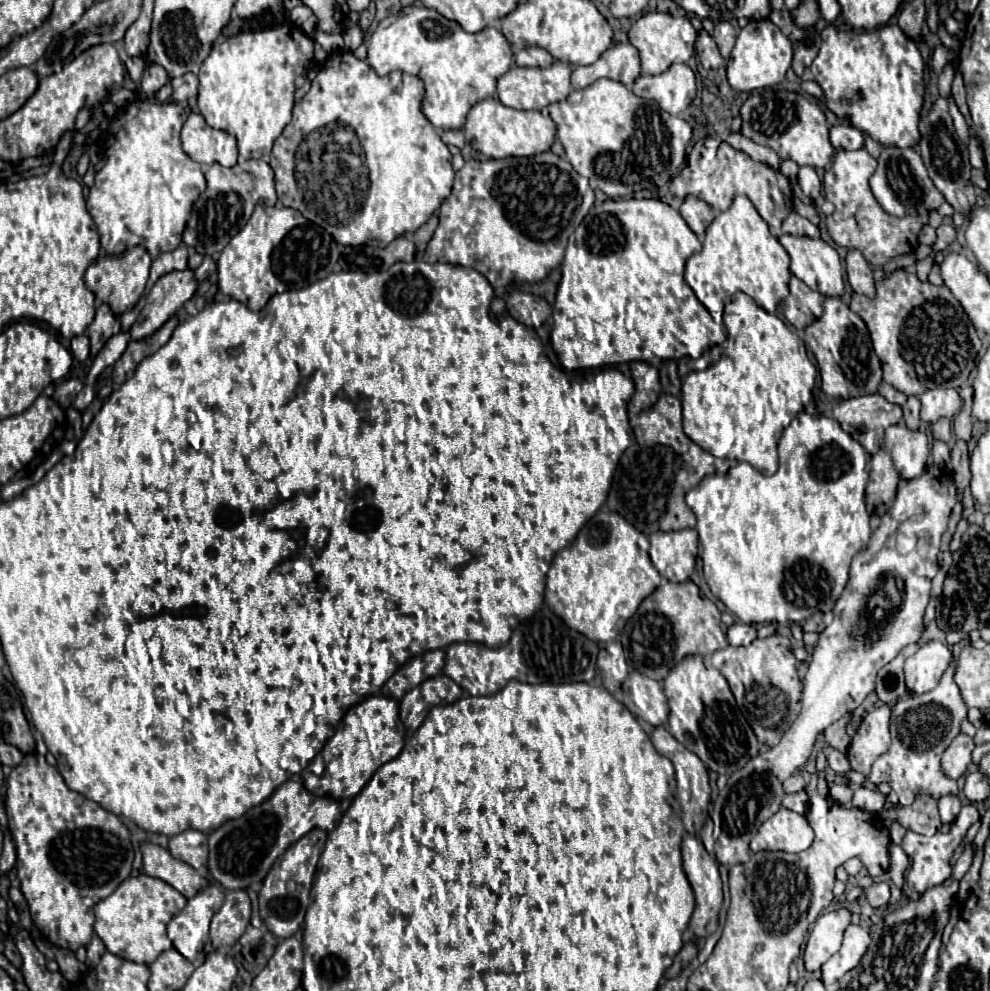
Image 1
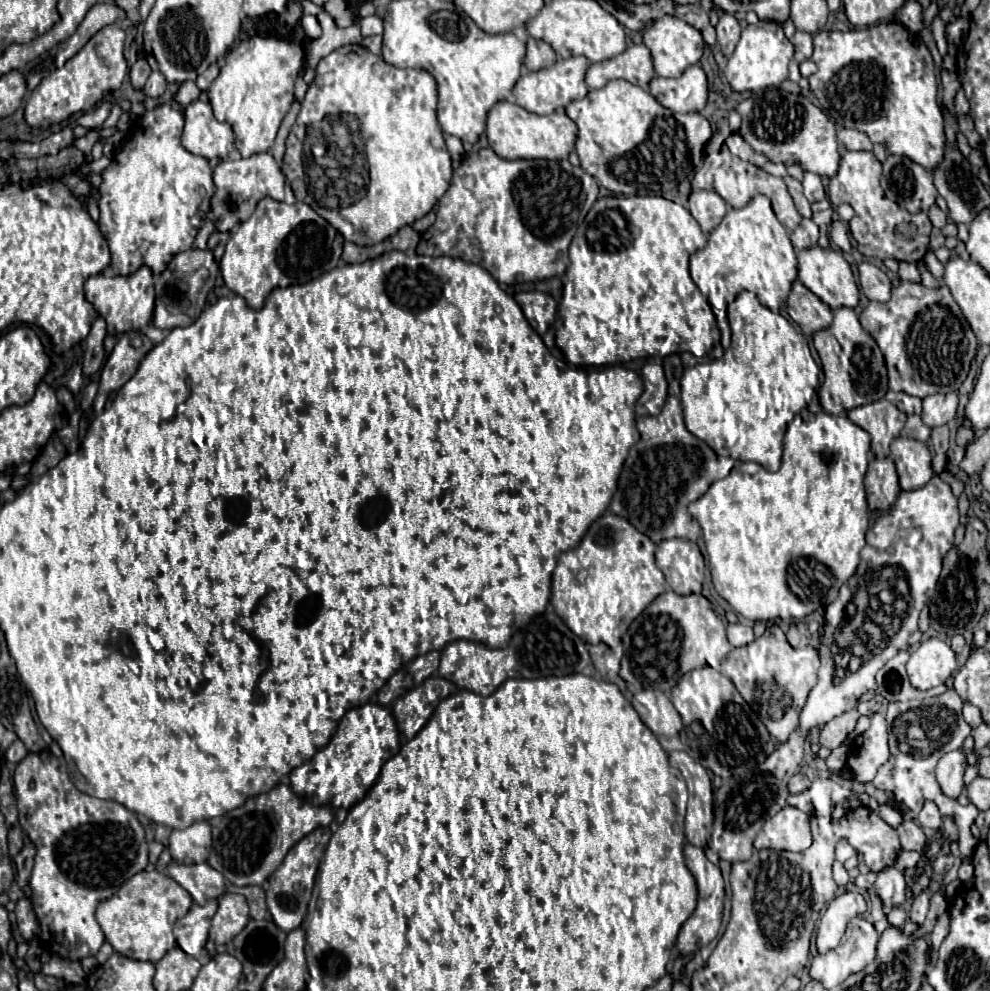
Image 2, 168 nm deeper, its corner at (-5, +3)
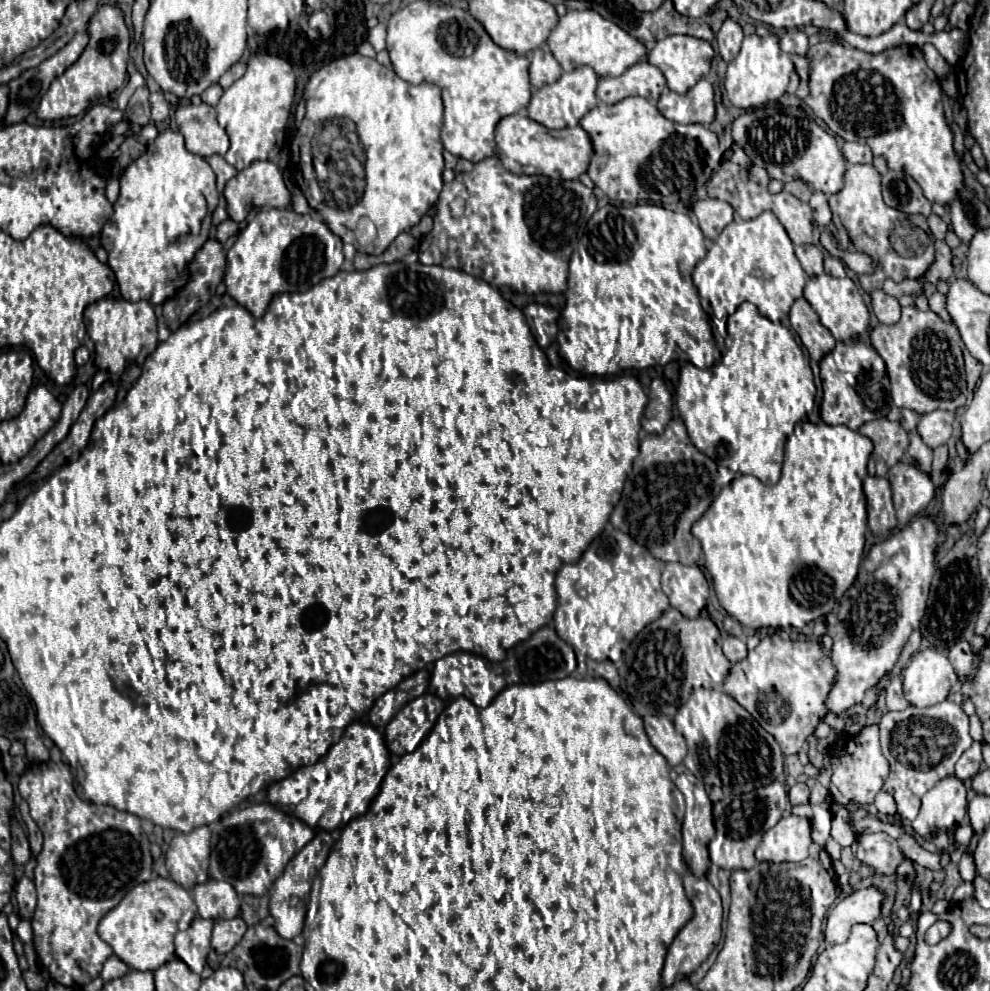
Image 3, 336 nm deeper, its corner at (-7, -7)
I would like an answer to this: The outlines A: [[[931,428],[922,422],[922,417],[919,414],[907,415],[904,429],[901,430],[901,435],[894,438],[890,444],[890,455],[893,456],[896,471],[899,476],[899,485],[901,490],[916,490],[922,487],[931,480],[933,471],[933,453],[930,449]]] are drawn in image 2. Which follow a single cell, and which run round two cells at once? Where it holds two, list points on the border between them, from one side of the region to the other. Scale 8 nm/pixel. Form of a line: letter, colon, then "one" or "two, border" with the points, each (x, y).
A: two, border (901, 435), (917, 438), (929, 444)

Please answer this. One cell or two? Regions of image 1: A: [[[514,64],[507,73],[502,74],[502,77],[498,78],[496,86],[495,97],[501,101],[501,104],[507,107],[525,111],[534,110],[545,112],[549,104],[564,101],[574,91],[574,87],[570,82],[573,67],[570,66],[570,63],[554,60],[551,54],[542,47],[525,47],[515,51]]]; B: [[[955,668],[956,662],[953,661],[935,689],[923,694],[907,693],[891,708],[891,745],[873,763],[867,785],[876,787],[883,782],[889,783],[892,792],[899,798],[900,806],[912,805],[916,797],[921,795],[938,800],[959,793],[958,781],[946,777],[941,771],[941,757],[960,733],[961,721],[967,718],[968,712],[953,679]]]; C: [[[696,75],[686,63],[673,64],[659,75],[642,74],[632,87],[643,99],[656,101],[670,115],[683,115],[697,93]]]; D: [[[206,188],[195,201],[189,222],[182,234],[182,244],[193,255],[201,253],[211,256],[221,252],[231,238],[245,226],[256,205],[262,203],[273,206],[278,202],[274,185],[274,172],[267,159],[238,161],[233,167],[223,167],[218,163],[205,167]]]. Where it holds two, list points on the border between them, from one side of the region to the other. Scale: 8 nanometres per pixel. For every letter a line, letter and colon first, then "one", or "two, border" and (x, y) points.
A: two, border (554, 60), (546, 67), (515, 65)
B: one
C: one
D: one

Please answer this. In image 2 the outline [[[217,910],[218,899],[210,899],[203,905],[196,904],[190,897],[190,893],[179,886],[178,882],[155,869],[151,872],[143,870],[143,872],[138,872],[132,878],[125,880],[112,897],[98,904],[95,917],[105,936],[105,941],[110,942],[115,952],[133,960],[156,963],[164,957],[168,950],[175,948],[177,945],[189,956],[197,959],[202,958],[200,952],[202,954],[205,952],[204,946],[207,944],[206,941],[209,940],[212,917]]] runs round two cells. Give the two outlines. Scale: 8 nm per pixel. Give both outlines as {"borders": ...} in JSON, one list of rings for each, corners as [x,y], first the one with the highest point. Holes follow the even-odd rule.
{"borders":[[[[157,869],[151,872],[143,870],[125,880],[112,897],[100,902],[95,917],[105,941],[110,942],[115,952],[133,960],[156,963],[168,950],[177,946],[174,924],[185,916],[192,903],[190,893],[173,878]]],[[[210,899],[203,905],[193,902],[185,916],[176,920],[173,927],[176,943],[189,956],[202,958],[200,952],[205,952],[212,917],[217,910],[218,899]]]]}

